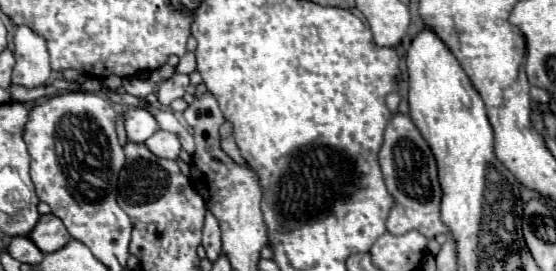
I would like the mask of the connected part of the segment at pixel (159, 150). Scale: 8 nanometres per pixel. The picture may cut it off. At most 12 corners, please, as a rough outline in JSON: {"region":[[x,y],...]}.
{"region":[[157,130],[145,146],[157,158],[177,158],[175,134]]}

